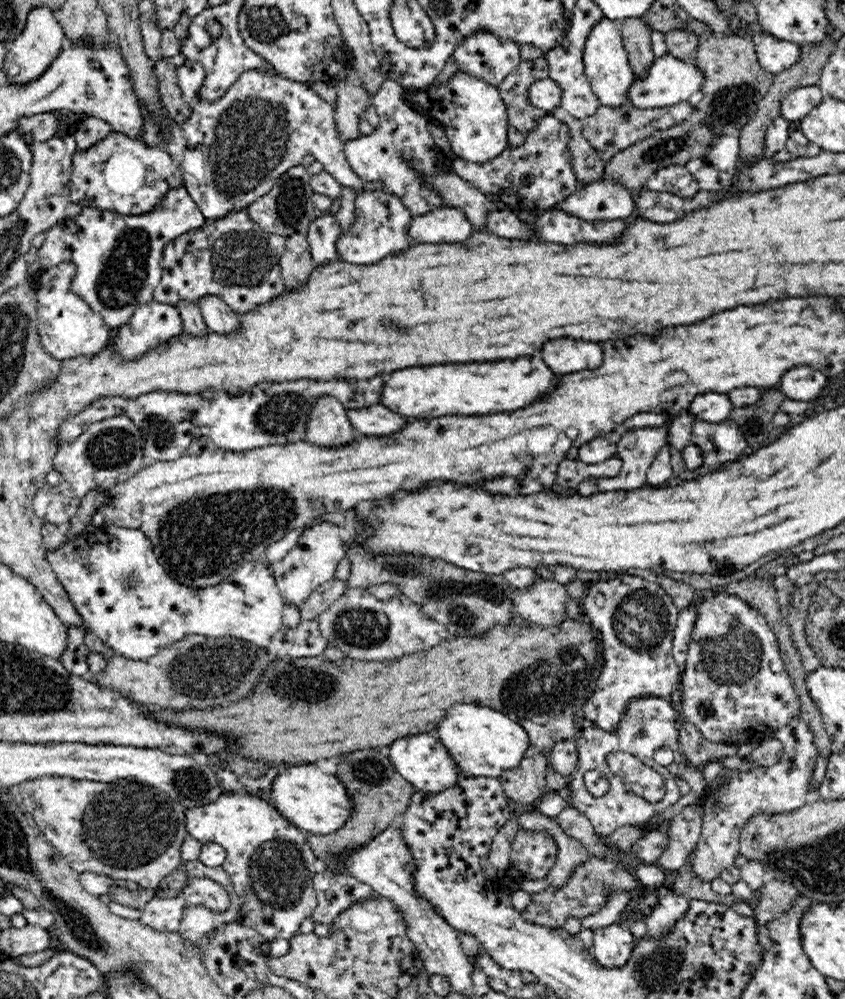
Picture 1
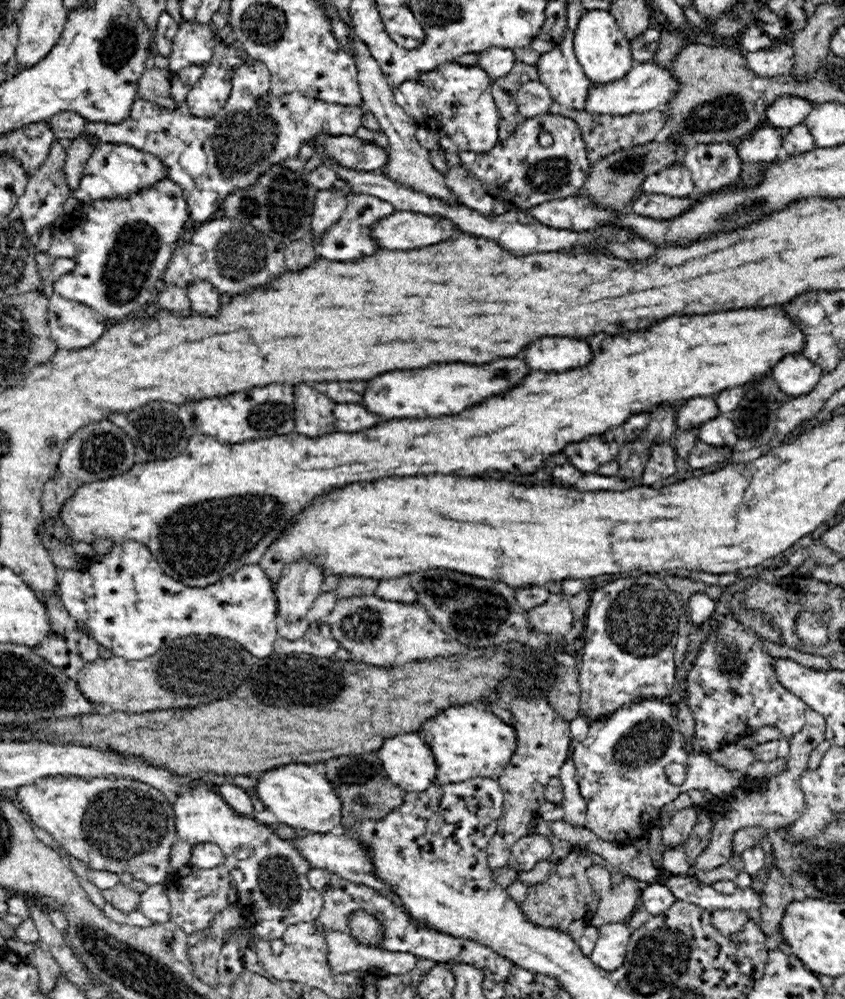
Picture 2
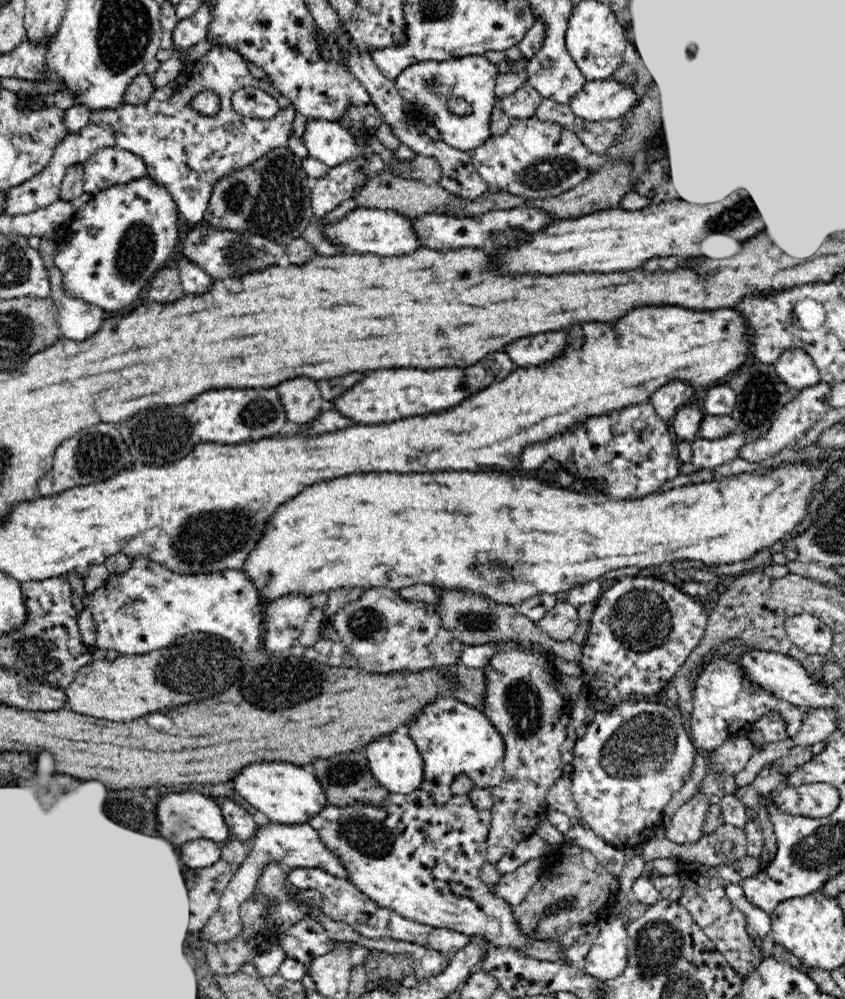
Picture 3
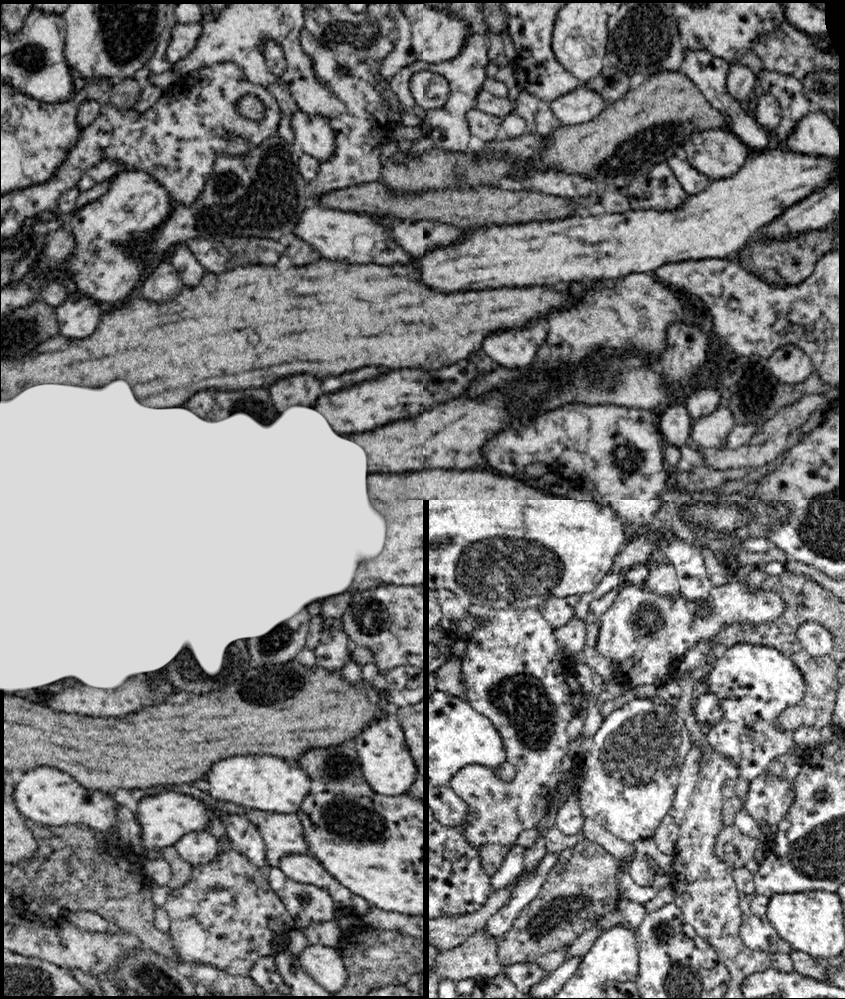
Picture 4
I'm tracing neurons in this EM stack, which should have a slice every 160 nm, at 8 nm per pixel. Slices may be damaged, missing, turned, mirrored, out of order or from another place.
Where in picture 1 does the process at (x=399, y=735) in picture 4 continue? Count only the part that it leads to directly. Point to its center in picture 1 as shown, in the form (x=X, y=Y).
(x=422, y=760)

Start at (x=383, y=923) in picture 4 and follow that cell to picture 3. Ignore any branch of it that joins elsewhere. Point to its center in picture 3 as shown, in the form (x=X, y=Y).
(x=513, y=887)

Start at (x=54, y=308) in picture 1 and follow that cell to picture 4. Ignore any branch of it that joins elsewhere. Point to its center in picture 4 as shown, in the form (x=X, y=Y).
(x=78, y=316)

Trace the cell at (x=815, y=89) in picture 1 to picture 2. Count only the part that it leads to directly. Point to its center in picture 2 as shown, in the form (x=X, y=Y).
(x=789, y=112)

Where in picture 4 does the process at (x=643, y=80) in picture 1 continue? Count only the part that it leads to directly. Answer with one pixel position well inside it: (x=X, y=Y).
(x=581, y=107)

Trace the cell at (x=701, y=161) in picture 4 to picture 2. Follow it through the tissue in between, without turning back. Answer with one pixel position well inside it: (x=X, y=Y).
(x=766, y=145)

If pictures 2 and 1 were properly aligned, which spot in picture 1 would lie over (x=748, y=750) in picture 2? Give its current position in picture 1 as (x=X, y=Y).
(x=748, y=750)

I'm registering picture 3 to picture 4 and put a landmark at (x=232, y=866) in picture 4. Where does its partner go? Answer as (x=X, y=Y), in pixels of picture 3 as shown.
(x=229, y=869)

